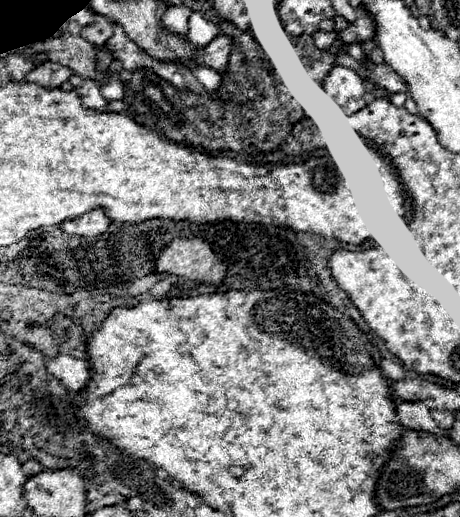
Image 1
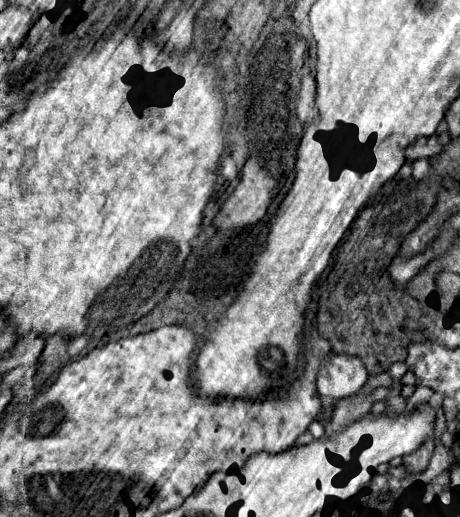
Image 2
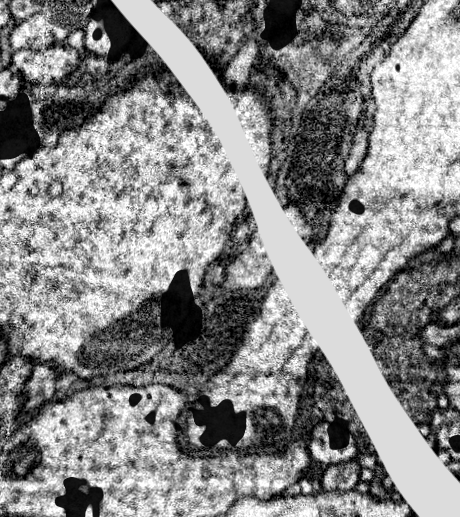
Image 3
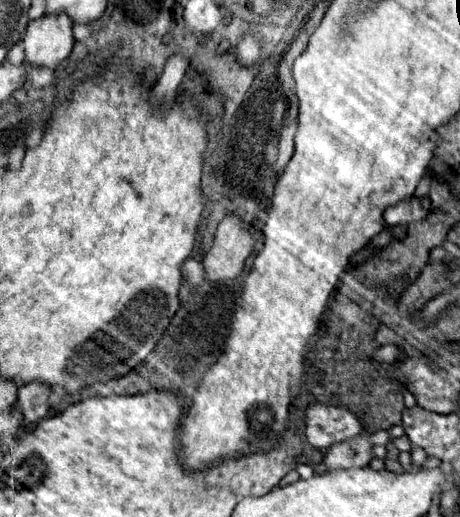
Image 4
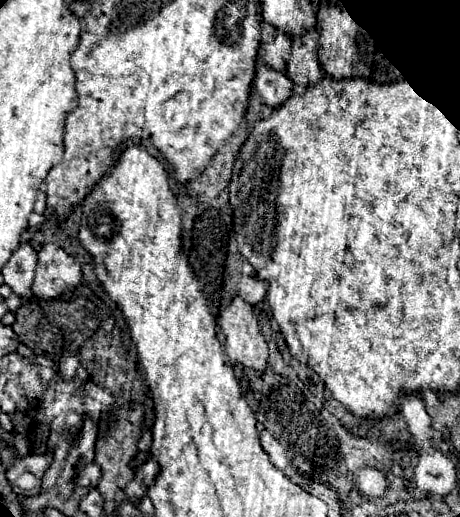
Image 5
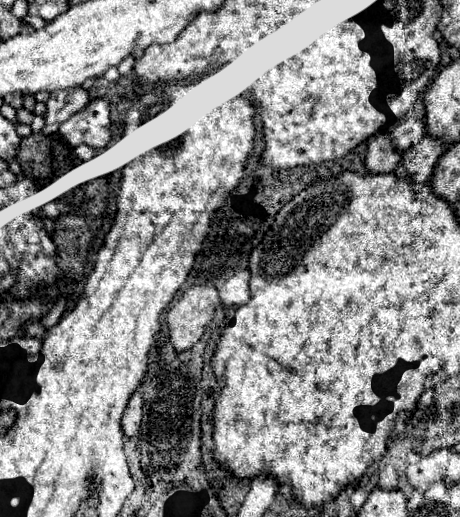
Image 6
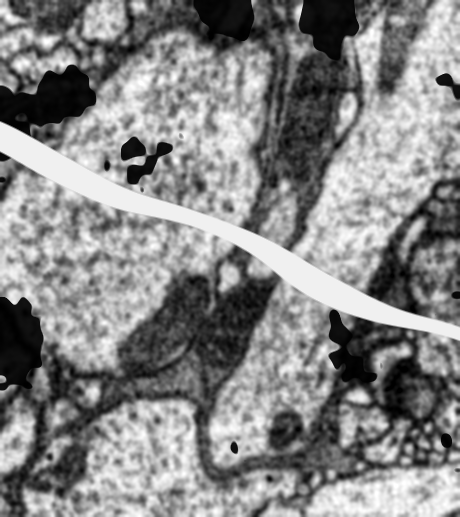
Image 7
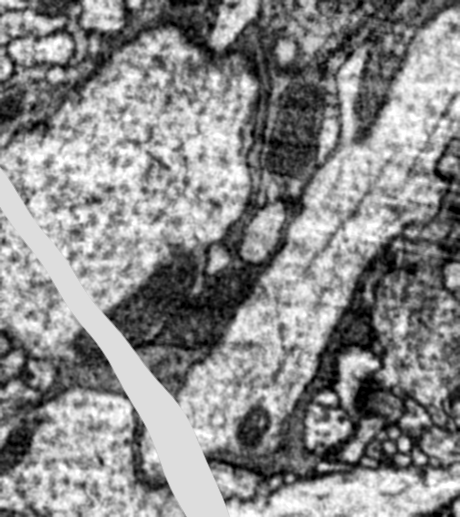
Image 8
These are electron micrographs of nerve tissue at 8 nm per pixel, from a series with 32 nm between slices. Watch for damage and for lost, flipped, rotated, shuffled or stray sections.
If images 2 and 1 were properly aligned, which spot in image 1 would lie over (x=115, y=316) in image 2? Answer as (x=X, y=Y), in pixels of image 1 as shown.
(x=347, y=341)

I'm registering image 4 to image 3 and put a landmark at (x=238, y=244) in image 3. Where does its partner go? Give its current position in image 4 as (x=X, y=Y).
(x=204, y=242)

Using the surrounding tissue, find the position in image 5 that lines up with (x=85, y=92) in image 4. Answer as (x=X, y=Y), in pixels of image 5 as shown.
(x=458, y=337)

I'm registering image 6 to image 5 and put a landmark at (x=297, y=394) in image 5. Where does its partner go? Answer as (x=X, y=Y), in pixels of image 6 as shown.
(x=190, y=390)

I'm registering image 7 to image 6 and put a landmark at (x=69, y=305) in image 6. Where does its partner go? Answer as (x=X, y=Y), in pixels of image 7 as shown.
(x=402, y=232)

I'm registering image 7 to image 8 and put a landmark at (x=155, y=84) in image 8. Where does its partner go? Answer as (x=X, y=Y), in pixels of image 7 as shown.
(x=167, y=83)

